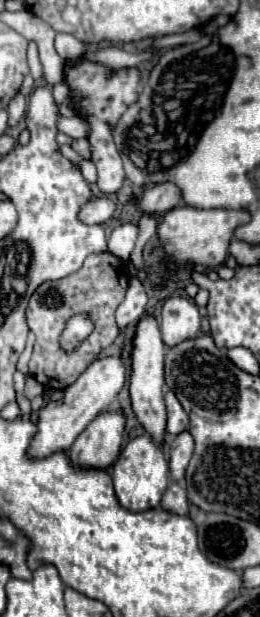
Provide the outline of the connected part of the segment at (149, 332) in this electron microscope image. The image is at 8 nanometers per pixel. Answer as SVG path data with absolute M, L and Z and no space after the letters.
M145 316L137 322L133 334L133 350L131 350L131 402L137 420L143 428L153 436L153 440L161 442L165 438L165 402L163 402L163 356L165 344L161 340L161 328L153 316Z

